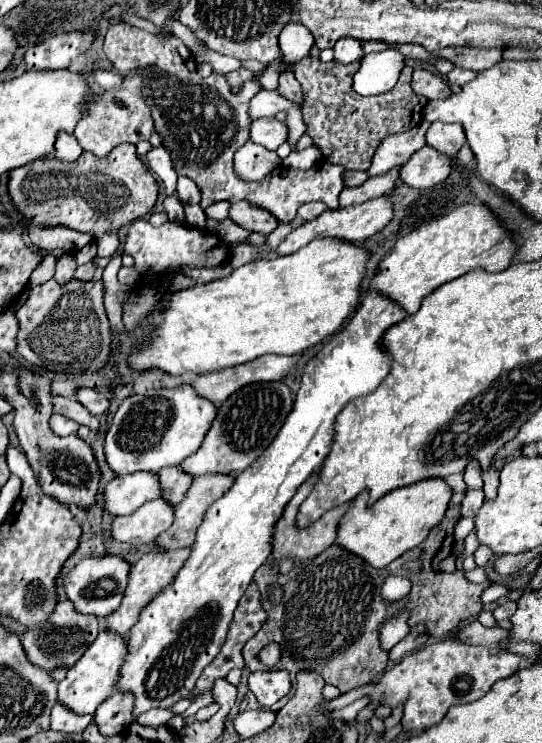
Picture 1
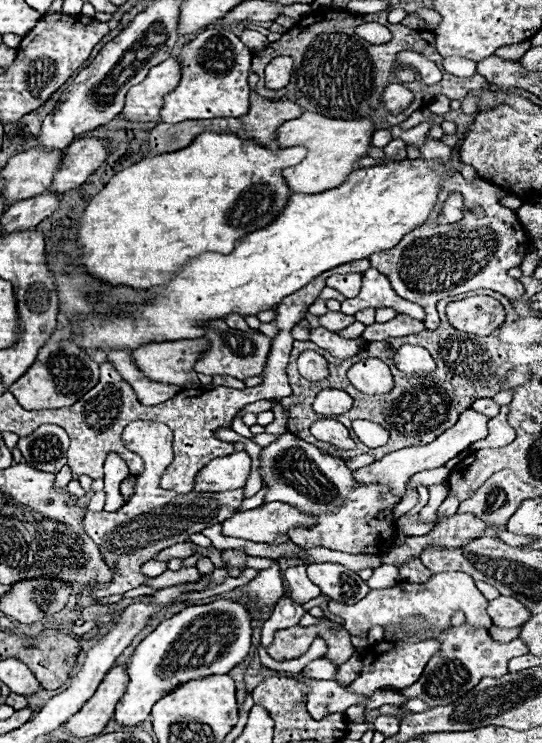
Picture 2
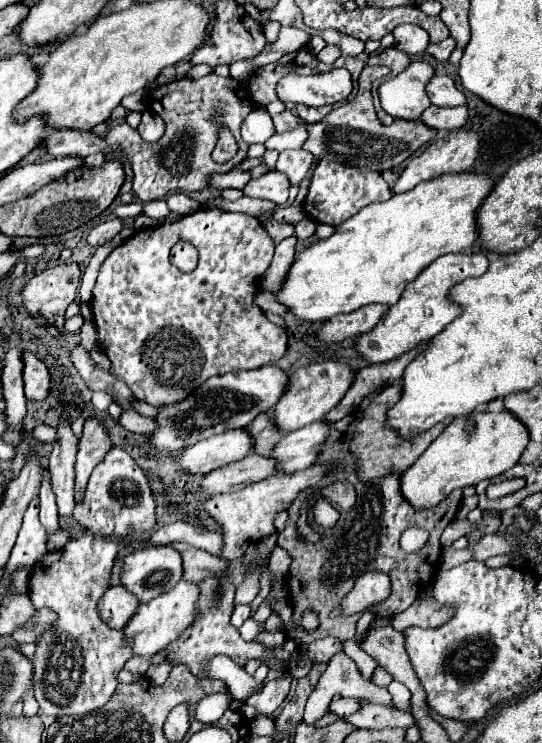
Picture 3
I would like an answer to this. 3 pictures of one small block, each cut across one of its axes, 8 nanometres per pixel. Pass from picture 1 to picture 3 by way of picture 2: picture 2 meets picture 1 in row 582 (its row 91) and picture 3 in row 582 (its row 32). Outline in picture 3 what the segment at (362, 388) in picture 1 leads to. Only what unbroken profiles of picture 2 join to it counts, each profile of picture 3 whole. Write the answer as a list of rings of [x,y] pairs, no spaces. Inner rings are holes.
[[[218,574],[216,580],[204,578],[202,582],[198,582],[198,588],[200,588],[198,614],[196,614],[192,626],[188,630],[184,630],[184,634],[180,634],[180,638],[176,638],[176,642],[166,646],[166,652],[168,652],[166,660],[172,666],[184,664],[184,666],[190,668],[194,678],[204,678],[206,664],[216,654],[224,654],[224,656],[232,658],[232,662],[238,664],[240,668],[244,668],[248,660],[254,660],[254,658],[260,658],[260,656],[274,656],[285,660],[292,660],[299,656],[297,647],[292,640],[285,640],[283,645],[274,649],[265,649],[260,644],[248,644],[248,642],[242,640],[240,632],[230,624],[230,616],[234,612],[236,586],[234,586],[232,580],[228,580],[228,574]]]

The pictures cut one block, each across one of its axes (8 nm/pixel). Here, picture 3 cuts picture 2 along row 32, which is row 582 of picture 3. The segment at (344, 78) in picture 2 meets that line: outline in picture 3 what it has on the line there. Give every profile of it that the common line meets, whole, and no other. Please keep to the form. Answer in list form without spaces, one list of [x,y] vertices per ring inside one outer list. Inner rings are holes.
[[[386,476],[386,478],[380,478],[380,480],[374,480],[374,482],[360,482],[354,478],[354,488],[356,488],[356,504],[352,510],[344,512],[344,516],[340,518],[340,524],[336,526],[336,530],[332,532],[332,536],[324,538],[322,542],[316,542],[316,544],[300,544],[292,538],[292,530],[286,530],[290,532],[290,536],[286,536],[284,532],[278,536],[278,546],[284,548],[290,556],[292,556],[292,564],[288,568],[288,574],[286,574],[286,586],[288,586],[288,598],[290,598],[290,604],[294,606],[294,614],[292,614],[292,620],[294,622],[300,622],[300,614],[308,608],[314,608],[320,616],[320,630],[316,634],[306,634],[306,632],[300,632],[298,630],[286,630],[286,640],[292,640],[296,646],[304,646],[304,644],[310,644],[318,638],[326,638],[326,636],[338,636],[338,638],[354,638],[356,636],[356,622],[358,618],[330,618],[330,610],[334,610],[340,600],[354,588],[354,582],[358,576],[366,574],[366,572],[372,572],[372,570],[380,570],[380,572],[388,572],[390,580],[392,580],[392,594],[386,602],[378,604],[374,608],[376,616],[380,618],[388,618],[388,616],[394,616],[394,614],[400,614],[404,612],[416,598],[418,598],[418,592],[426,590],[432,582],[434,582],[434,562],[432,562],[432,554],[436,554],[436,570],[438,570],[438,564],[440,564],[440,556],[442,556],[442,546],[440,546],[440,534],[442,530],[456,518],[456,512],[460,508],[460,502],[462,502],[462,490],[454,490],[444,502],[440,502],[438,506],[430,508],[430,510],[416,510],[412,506],[408,506],[408,502],[404,502],[402,494],[400,494],[400,476]],[[410,526],[418,526],[418,528],[426,528],[430,532],[430,540],[428,540],[428,546],[420,552],[420,554],[404,554],[400,550],[400,544],[398,544],[398,538],[400,534],[410,528]]]

